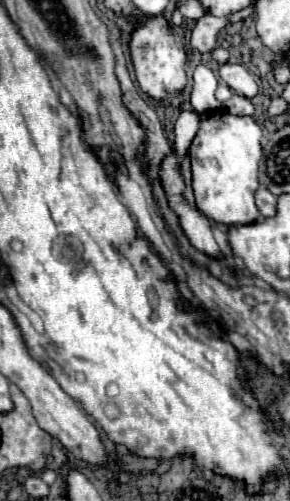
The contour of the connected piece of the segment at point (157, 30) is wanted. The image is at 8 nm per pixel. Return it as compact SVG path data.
M165 16L149 18L145 24L139 24L131 38L131 58L137 74L137 82L145 94L155 100L163 100L165 94L179 94L187 84L185 76L185 50L179 46L173 28L167 24Z

